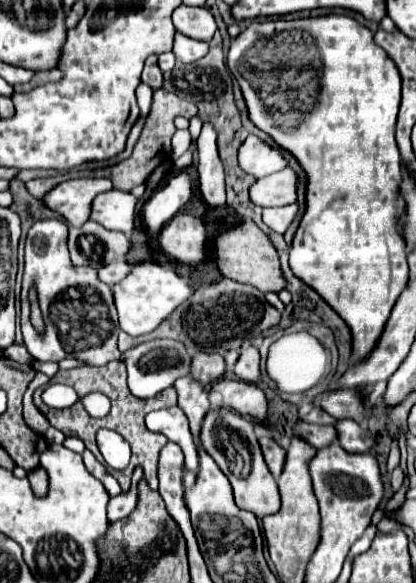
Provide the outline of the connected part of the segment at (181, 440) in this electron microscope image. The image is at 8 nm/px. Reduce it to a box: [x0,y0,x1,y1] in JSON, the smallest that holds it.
[145,405,199,471]

